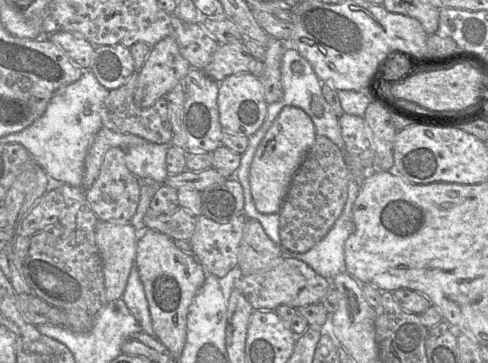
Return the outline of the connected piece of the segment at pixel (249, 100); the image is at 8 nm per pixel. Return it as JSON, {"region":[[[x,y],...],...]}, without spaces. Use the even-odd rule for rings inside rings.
{"region":[[[243,72],[226,77],[219,85],[222,128],[237,135],[253,135],[263,124],[268,110],[260,79]]]}

